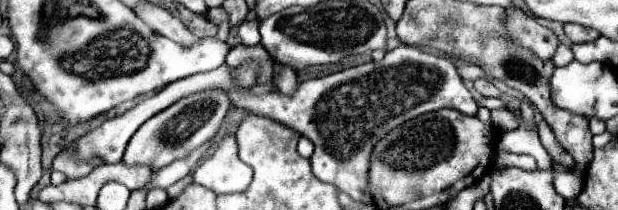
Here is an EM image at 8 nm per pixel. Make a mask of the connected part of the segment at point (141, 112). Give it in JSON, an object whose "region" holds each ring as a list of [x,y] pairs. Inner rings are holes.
{"region":[[[224,64],[222,68],[218,70],[212,70],[212,72],[206,72],[206,74],[194,74],[190,78],[182,78],[174,84],[168,84],[166,88],[162,88],[160,92],[156,92],[154,96],[142,100],[140,104],[136,104],[134,108],[126,110],[122,116],[116,116],[116,118],[110,118],[106,120],[102,126],[98,126],[96,130],[88,132],[86,136],[82,136],[78,142],[76,142],[76,150],[78,150],[78,158],[92,158],[92,156],[100,156],[104,162],[120,162],[122,156],[124,156],[124,150],[126,150],[126,144],[130,142],[130,138],[134,136],[134,132],[148,120],[152,118],[154,114],[158,114],[160,110],[168,108],[170,104],[174,104],[176,100],[180,100],[182,96],[188,96],[188,94],[194,94],[194,92],[202,92],[202,88],[230,88],[230,66]]]}

